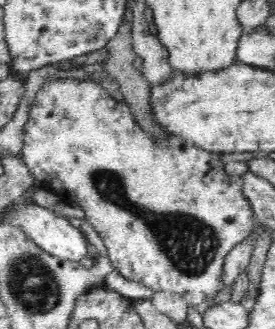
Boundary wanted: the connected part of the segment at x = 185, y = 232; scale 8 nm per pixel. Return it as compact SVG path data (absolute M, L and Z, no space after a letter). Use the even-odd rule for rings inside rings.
M67 77L66 79L53 79L44 85L36 92L34 92L35 101L32 103L28 121L24 126L24 143L23 143L23 158L24 163L29 167L31 174L34 176L34 180L37 180L41 187L47 188L55 192L60 200L63 200L67 203L75 202L85 213L85 218L92 224L94 230L98 233L102 239L105 247L107 247L107 252L109 252L109 258L111 264L120 272L122 276L127 278L127 280L134 280L151 288L154 292L167 291L172 293L177 293L181 295L189 307L197 307L201 302L212 302L217 296L217 293L224 288L224 264L226 256L229 252L238 246L251 232L254 230L254 226L257 223L254 216L254 210L252 209L252 204L249 202L247 196L244 193L244 180L241 175L235 175L229 172L225 172L225 164L221 162L220 154L217 152L209 152L208 149L201 148L200 145L193 144L190 140L185 140L180 136L173 136L172 134L165 134L165 137L162 139L157 139L155 136L151 136L149 132L145 132L145 129L140 127L140 124L137 124L136 117L133 115L133 110L124 102L117 101L112 98L107 91L99 83L95 83L91 80L85 79L73 79L72 77Z

